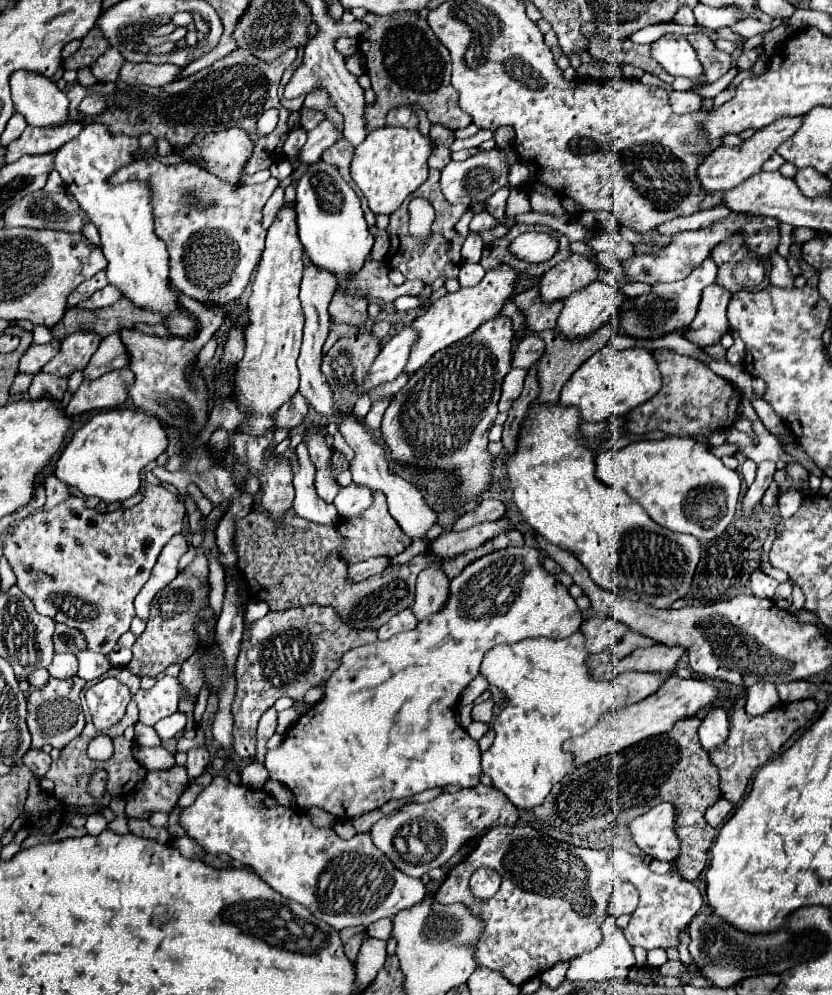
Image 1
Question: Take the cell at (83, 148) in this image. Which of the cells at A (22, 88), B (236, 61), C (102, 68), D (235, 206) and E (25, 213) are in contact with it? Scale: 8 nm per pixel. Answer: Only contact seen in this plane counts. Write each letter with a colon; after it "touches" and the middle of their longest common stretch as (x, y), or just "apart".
A: apart
B: touches (110, 129)
C: apart
D: touches (152, 212)
E: touches (80, 205)

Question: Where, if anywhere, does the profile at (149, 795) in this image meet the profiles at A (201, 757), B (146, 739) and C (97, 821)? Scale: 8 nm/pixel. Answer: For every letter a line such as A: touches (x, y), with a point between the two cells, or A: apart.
A: touches (186, 772)
B: apart
C: apart

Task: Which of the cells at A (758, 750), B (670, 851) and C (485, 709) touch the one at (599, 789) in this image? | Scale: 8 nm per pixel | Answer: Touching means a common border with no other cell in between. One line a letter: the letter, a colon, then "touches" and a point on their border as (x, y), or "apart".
A: touches (717, 771)
B: touches (672, 823)
C: apart

